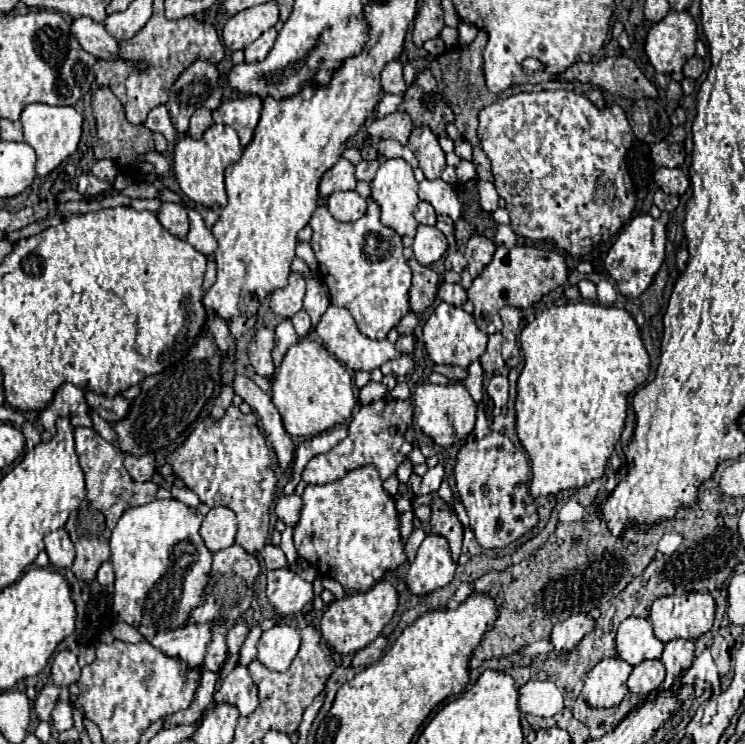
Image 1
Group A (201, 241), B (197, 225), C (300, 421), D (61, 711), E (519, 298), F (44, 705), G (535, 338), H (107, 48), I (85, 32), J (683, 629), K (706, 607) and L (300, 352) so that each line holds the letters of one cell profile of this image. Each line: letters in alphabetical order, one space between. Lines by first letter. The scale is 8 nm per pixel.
A B
C L
D
E
F
G
H I
J K

